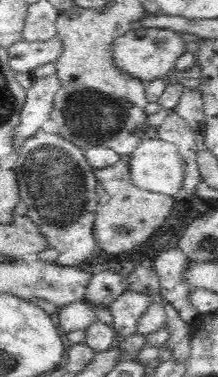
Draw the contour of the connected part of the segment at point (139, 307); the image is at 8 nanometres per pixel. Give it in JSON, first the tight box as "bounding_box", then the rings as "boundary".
{"bounding_box":[109,288,157,339],"boundary":[[[128,288],[117,296],[113,304],[109,306],[113,313],[116,336],[125,339],[138,333],[141,315],[153,301],[157,301],[156,296],[145,296]]]}

